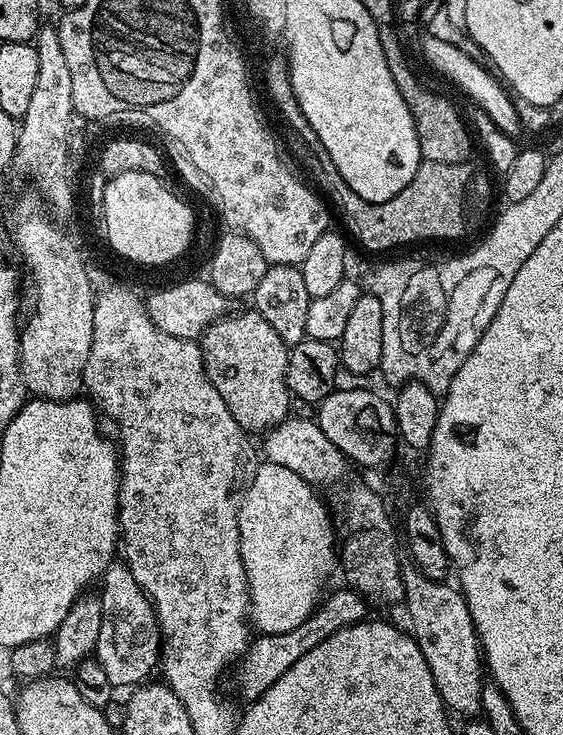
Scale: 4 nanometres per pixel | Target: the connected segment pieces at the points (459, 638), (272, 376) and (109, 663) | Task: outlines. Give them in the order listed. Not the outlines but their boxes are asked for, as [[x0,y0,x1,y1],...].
[[403,566,486,718],[198,310,294,434],[94,562,160,686]]

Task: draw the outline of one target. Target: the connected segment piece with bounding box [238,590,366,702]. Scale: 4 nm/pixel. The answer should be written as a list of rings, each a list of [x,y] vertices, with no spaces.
[[[355,590],[347,591],[336,592],[333,596],[325,595],[317,604],[315,612],[308,617],[306,622],[302,622],[302,626],[294,626],[294,630],[286,634],[274,634],[273,636],[260,634],[249,643],[247,652],[244,653],[238,664],[240,692],[245,696],[245,701],[257,700],[263,692],[270,690],[270,686],[274,686],[274,682],[278,682],[278,678],[282,678],[282,674],[286,674],[286,670],[290,670],[290,666],[294,666],[294,662],[302,658],[302,654],[310,654],[310,650],[318,646],[318,642],[326,642],[330,634],[351,624],[361,623],[365,619],[366,601],[364,597]]]

